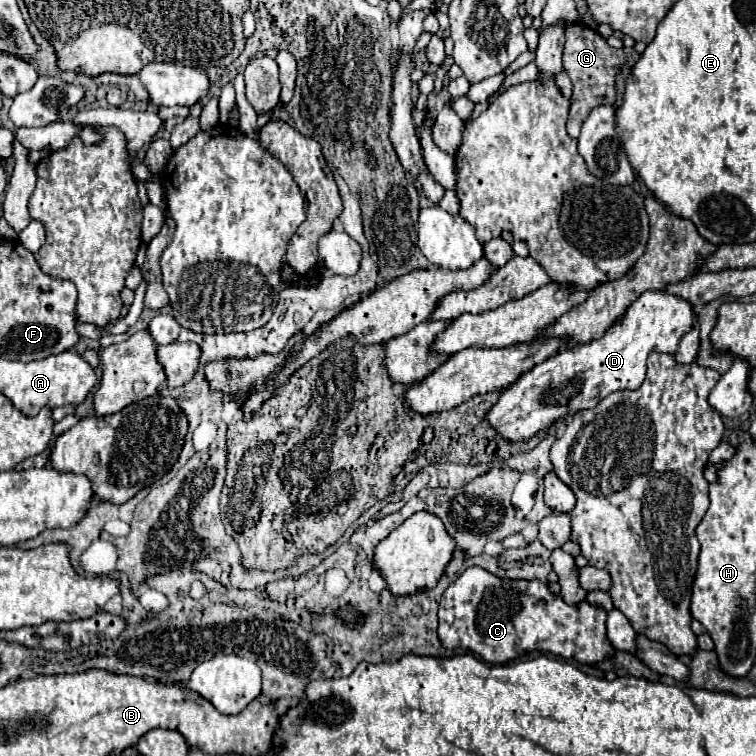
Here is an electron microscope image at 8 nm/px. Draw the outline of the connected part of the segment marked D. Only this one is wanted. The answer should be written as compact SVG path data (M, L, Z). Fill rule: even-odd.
M665 290L645 292L629 306L625 320L609 328L603 338L561 350L557 356L551 356L525 372L525 376L509 386L499 402L487 412L487 422L507 440L517 442L521 438L531 438L541 428L553 426L567 414L593 408L601 398L615 390L637 390L645 380L649 352L661 348L659 352L665 350L675 354L679 340L693 328L695 320L697 314L689 300L667 294ZM667 346L673 346L673 352Z

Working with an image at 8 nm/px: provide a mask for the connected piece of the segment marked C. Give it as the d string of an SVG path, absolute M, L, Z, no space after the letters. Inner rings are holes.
M467 568L443 594L439 604L439 640L445 648L463 648L481 656L483 662L489 664L505 664L507 660L515 660L521 654L539 650L549 652L557 658L575 658L581 664L595 664L605 660L607 654L613 652L611 642L605 634L605 616L603 608L595 608L589 602L581 602L577 606L569 606L561 600L561 596L553 596L547 584L539 580L505 580L497 578L483 568Z

